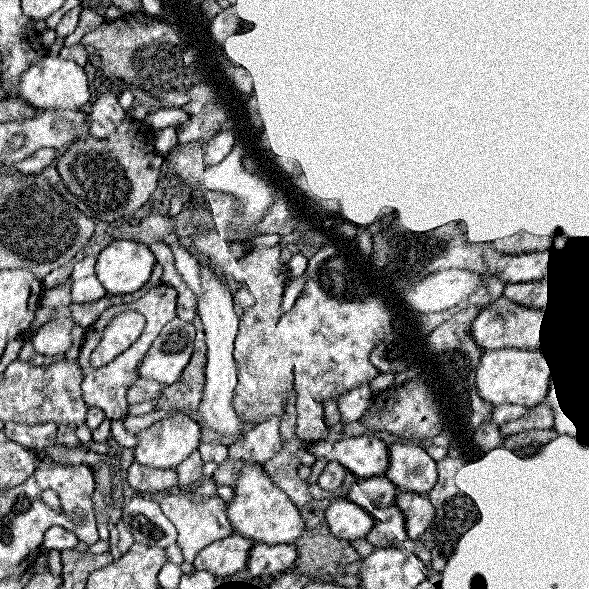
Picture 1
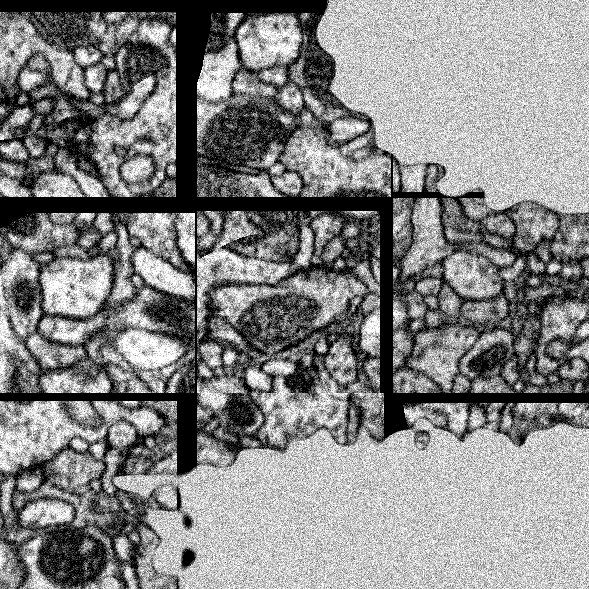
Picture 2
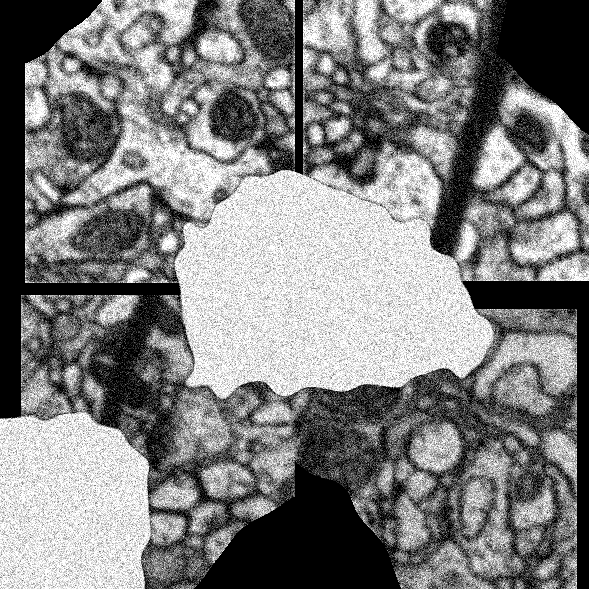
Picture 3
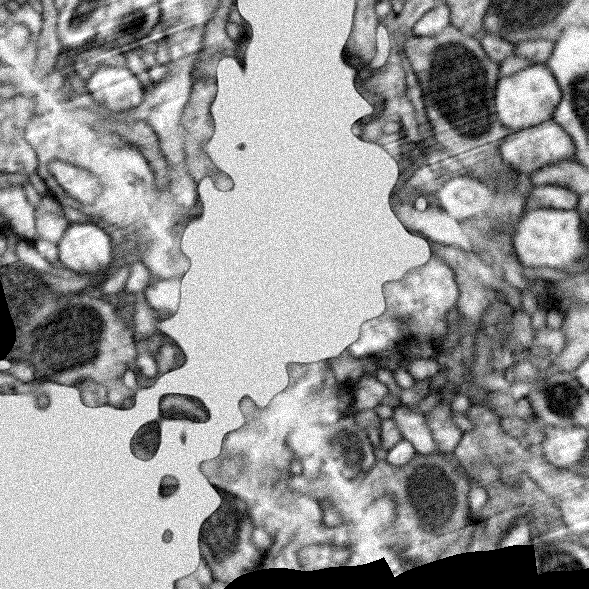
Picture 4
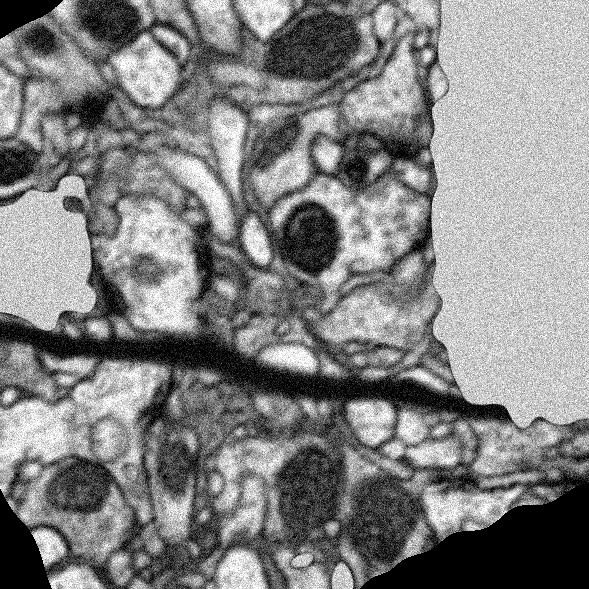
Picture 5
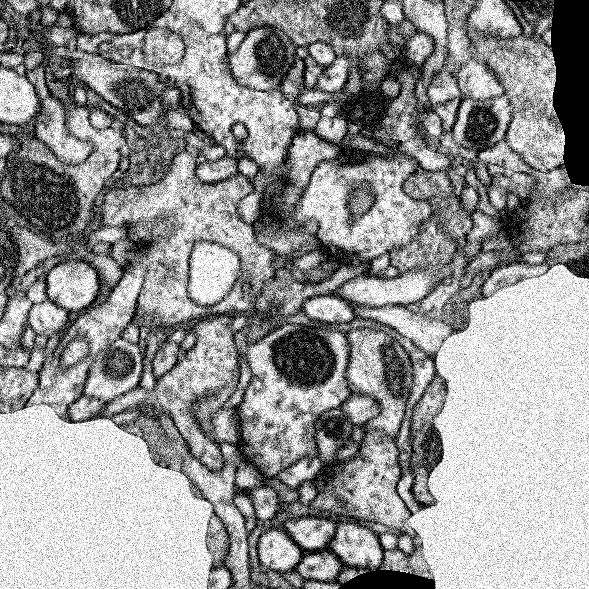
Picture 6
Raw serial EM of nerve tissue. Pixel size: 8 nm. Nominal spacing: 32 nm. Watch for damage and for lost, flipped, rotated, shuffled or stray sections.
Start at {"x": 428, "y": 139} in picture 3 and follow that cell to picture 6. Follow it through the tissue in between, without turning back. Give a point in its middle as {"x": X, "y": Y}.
{"x": 429, "y": 250}

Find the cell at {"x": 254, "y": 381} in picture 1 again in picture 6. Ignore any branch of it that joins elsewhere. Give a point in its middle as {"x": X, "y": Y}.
{"x": 210, "y": 365}

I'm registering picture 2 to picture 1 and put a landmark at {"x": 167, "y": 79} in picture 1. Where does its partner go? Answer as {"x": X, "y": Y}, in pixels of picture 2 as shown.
{"x": 284, "y": 329}

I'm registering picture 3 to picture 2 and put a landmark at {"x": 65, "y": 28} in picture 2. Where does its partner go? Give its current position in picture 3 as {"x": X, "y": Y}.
{"x": 283, "y": 43}

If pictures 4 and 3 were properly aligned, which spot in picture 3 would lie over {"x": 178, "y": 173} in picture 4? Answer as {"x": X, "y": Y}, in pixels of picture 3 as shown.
{"x": 571, "y": 465}

